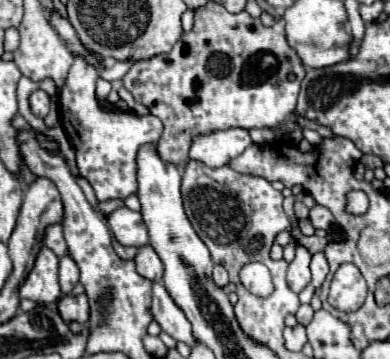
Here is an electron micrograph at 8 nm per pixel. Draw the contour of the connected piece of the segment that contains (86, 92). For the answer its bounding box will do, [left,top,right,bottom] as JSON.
[60,55,162,201]

